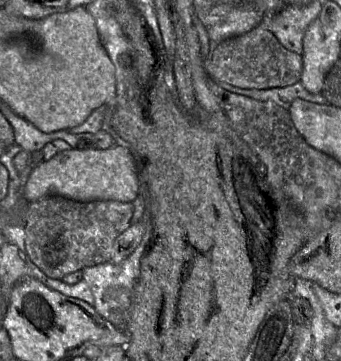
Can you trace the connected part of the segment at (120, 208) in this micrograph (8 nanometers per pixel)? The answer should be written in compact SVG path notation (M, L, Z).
M59 195L28 202L24 212L25 252L47 277L59 280L78 270L109 262L115 240L131 225L133 211L133 202L77 202Z

